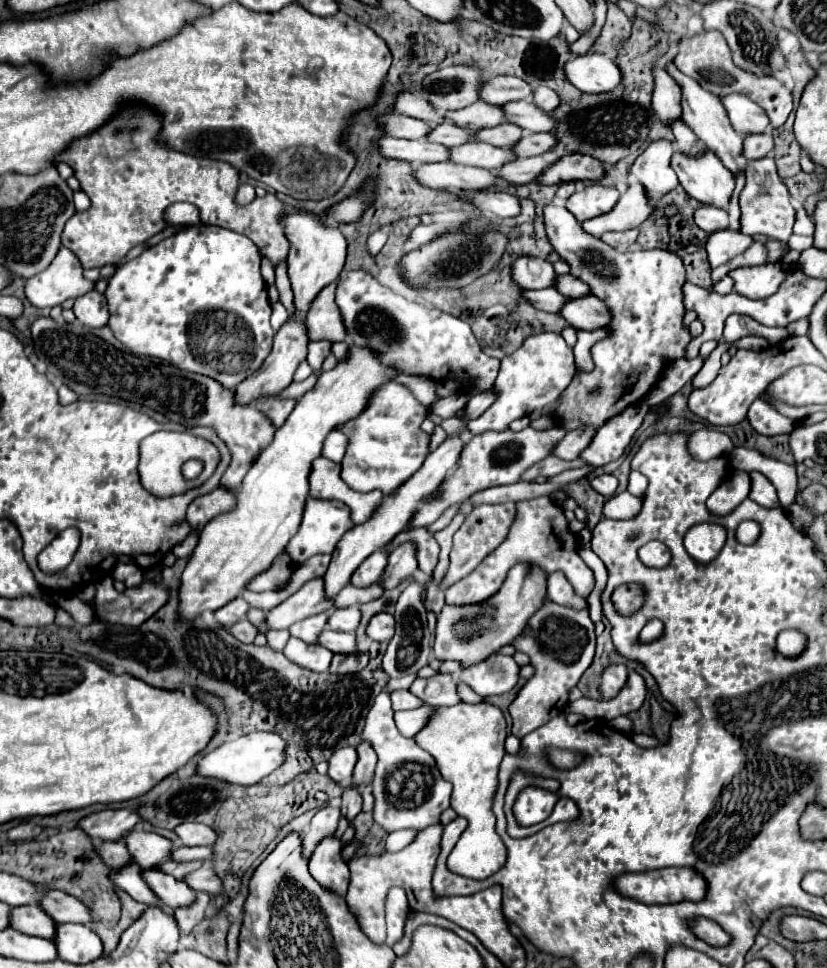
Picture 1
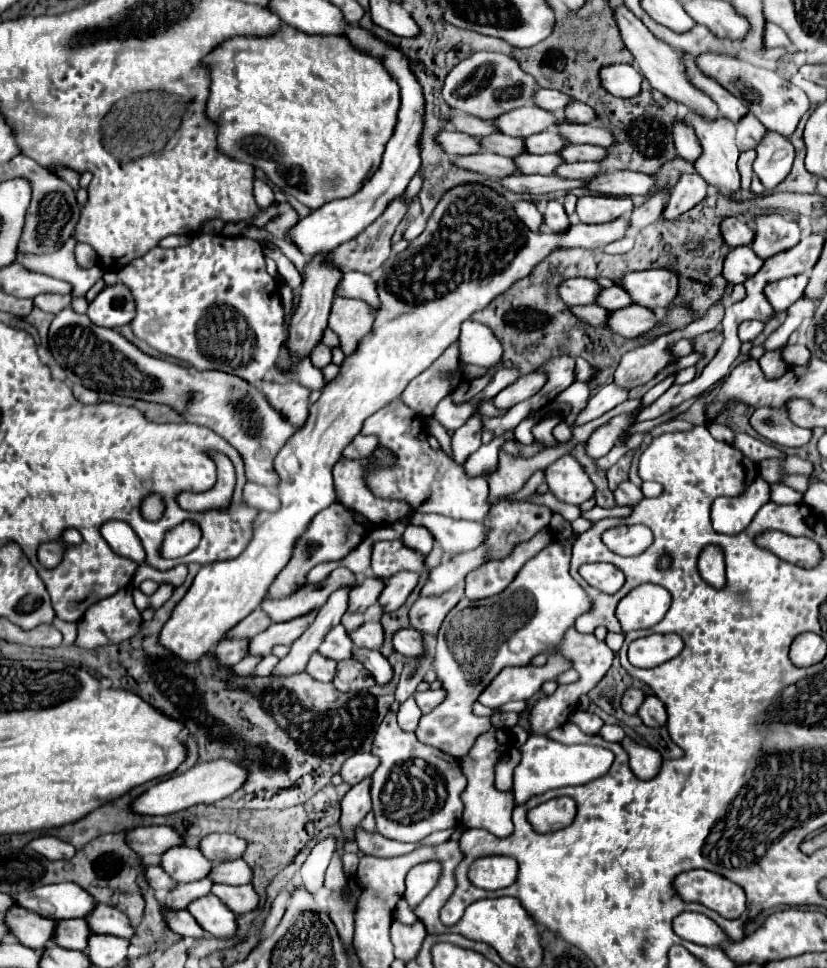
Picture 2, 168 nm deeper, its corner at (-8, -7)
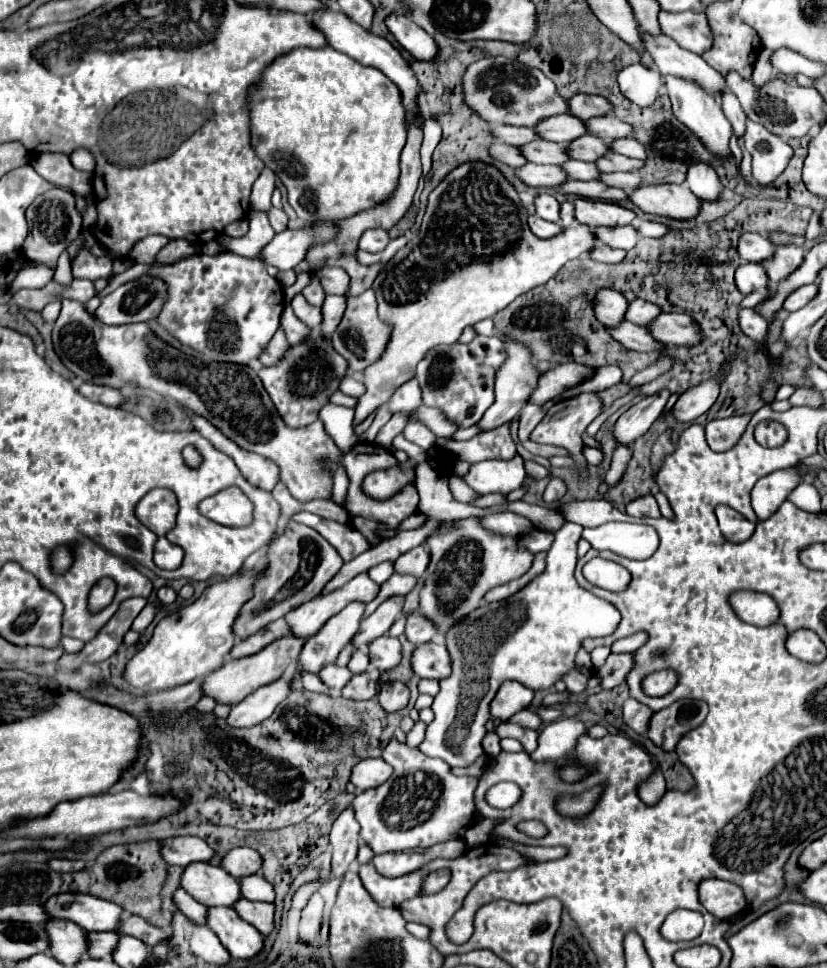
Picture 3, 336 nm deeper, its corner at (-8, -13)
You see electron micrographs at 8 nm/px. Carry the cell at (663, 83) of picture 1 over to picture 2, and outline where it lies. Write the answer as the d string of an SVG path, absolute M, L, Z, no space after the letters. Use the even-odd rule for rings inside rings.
M677 116L673 120L673 142L677 148L677 154L685 158L687 162L695 162L701 154L701 144L697 142L697 136L693 134L691 126L685 126L683 118Z

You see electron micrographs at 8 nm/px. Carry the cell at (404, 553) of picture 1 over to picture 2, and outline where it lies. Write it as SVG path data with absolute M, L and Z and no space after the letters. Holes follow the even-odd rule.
M401 570L397 574L393 574L391 578L385 580L385 590L379 596L379 604L383 608L383 612L393 612L397 610L407 596L413 592L413 588L417 586L419 574L417 572L409 572L409 570Z

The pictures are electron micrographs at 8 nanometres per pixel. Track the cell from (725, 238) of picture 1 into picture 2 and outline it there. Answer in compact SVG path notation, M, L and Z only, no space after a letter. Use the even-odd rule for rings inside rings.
M737 246L725 258L723 276L727 282L739 284L751 278L753 274L757 274L761 266L763 266L763 260L757 258L757 254L749 246Z

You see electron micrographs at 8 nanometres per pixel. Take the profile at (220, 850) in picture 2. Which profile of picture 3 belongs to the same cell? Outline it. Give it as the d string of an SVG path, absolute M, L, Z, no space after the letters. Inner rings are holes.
M233 848L223 858L223 870L227 870L237 880L257 874L261 870L261 864L261 854L253 848Z

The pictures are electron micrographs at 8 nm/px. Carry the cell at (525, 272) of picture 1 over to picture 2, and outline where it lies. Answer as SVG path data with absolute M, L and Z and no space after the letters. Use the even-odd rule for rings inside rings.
M567 278L559 286L561 300L567 306L573 306L573 304L593 304L595 296L599 294L599 290L601 288L593 280L589 280L589 278Z

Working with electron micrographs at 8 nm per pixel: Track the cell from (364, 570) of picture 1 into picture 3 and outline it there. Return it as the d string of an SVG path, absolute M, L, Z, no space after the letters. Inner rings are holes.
M353 602L337 616L327 620L327 624L317 632L317 636L309 638L303 646L299 662L291 676L291 690L297 688L301 680L301 672L319 674L321 668L337 660L337 654L345 648L345 644L355 636L365 604Z

